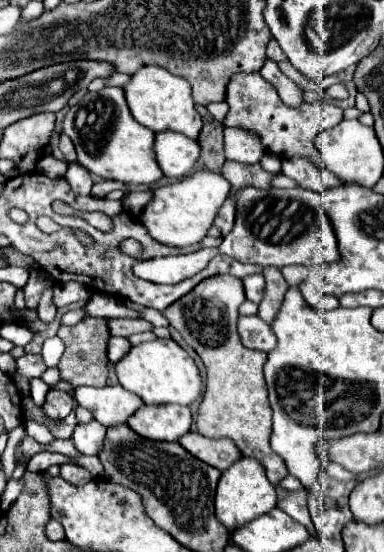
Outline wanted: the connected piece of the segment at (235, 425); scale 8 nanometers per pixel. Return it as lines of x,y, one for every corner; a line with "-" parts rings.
230,274
216,275
201,281
186,296
162,310
162,316
174,326
182,338
198,352
206,366
206,392
198,412
198,432
206,438
230,438
242,452
242,456
256,458
264,468
272,484
278,484
288,476
286,464
270,448
272,412
266,396
266,382
262,366
266,354
242,346
236,332
238,306
246,300
244,284

